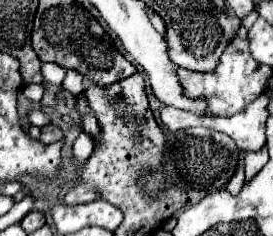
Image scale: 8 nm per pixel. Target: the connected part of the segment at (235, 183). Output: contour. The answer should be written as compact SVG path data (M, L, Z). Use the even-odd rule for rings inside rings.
M241 160L239 162L236 172L226 184L226 189L228 189L228 191L232 193L232 195L237 195L240 192L240 189L242 188L244 181L245 181L244 163Z

